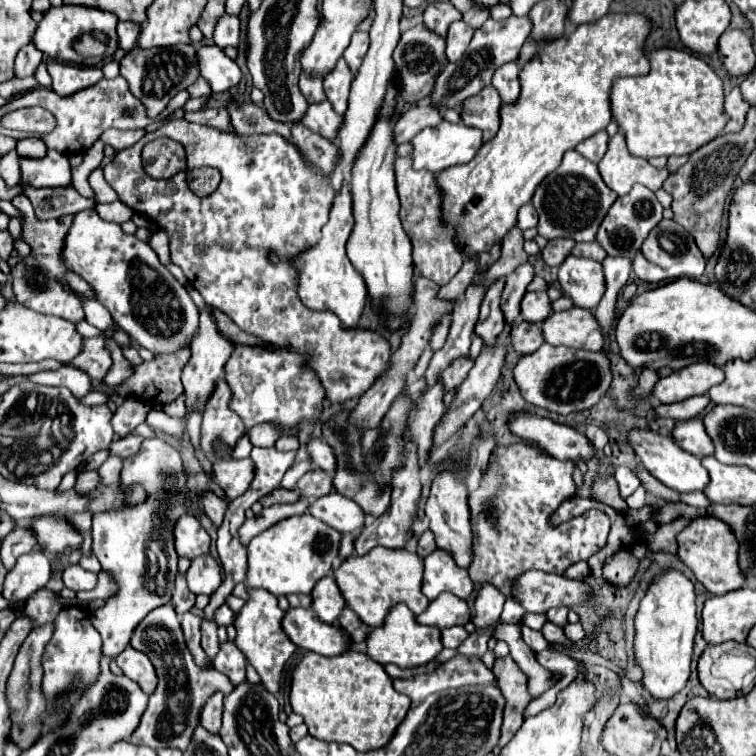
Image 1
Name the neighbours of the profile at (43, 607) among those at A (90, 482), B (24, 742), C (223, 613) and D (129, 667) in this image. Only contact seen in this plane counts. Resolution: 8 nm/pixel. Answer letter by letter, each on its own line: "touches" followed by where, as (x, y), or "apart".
A: apart
B: touches (43, 624)
C: apart
D: apart

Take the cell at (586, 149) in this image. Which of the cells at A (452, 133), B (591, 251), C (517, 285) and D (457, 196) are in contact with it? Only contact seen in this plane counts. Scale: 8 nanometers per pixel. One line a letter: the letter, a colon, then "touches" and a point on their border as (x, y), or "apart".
A: apart
B: apart
C: apart
D: touches (587, 137)

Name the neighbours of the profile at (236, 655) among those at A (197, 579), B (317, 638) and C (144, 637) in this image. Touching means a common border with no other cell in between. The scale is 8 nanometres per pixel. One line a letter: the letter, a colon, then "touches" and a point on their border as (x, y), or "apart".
A: apart
B: apart
C: touches (224, 675)

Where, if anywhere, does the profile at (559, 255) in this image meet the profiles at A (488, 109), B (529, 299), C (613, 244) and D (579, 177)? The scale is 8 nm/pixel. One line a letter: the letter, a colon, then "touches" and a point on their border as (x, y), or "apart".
A: apart
B: apart
C: apart
D: touches (563, 237)

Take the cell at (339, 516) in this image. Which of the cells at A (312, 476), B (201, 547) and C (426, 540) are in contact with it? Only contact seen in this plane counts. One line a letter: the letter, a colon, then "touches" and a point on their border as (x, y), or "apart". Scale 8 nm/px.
A: touches (323, 495)
B: apart
C: apart

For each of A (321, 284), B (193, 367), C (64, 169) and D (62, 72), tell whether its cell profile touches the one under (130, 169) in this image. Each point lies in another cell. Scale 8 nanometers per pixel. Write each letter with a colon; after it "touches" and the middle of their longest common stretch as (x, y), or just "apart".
A: touches (298, 276)
B: touches (199, 294)
C: apart
D: apart

